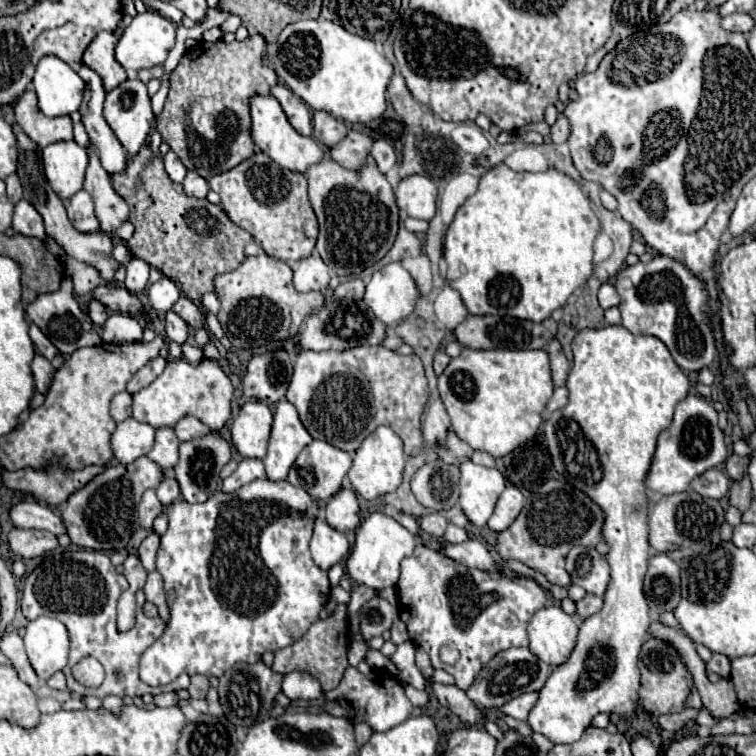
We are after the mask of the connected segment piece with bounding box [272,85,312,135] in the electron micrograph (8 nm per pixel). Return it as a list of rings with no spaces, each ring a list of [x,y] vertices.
[[[276,85],[272,89],[272,95],[280,101],[290,125],[300,135],[312,135],[312,111],[310,111],[310,107],[306,107],[306,103],[300,97],[296,97],[286,85],[284,85],[284,93],[280,93],[280,85]]]

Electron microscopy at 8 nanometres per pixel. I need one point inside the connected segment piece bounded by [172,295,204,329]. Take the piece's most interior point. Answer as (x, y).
(184, 307)

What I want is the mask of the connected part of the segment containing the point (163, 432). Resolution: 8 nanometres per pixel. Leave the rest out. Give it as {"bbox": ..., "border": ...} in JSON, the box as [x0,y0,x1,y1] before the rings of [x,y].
{"bbox":[148,429,180,471],"border":[[[158,429],[154,449],[148,453],[148,457],[158,463],[162,471],[174,469],[174,465],[178,465],[178,445],[180,441],[172,429]]]}

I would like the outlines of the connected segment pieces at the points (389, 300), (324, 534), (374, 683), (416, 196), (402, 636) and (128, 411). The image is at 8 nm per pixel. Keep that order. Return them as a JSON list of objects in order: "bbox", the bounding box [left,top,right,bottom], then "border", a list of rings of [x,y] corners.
[{"bbox":[364,261,420,329],"border":[[[396,261],[372,275],[366,285],[364,303],[386,325],[386,329],[392,329],[414,311],[418,297],[420,293],[412,275]]]},{"bbox":[310,519,350,571],"border":[[[316,519],[314,525],[314,535],[310,541],[310,551],[314,563],[322,569],[328,571],[332,565],[342,563],[350,551],[350,543],[344,533],[332,529],[326,521]]]},{"bbox":[324,667,414,731],"border":[[[348,667],[344,671],[340,685],[332,691],[326,691],[324,697],[328,701],[340,703],[348,711],[348,719],[352,723],[368,723],[372,727],[372,731],[388,731],[396,725],[400,725],[402,721],[406,721],[412,715],[412,709],[414,709],[412,703],[404,695],[402,683],[396,677],[392,677],[384,671],[374,671],[372,675],[362,675],[356,667]]]},{"bbox":[394,175,436,221],"border":[[[410,175],[398,183],[394,189],[396,203],[414,219],[430,221],[436,215],[436,185],[422,175]]]},{"bbox":[391,618,409,645],"border":[[[398,618],[392,625],[391,629],[391,641],[395,645],[399,645],[407,640],[409,640],[409,635],[407,632],[406,625],[404,622]]]},{"bbox":[110,391,132,423],"border":[[[126,391],[114,395],[112,407],[110,407],[110,415],[112,415],[112,419],[114,419],[116,423],[128,419],[128,417],[132,415],[132,395],[126,393]]]}]

